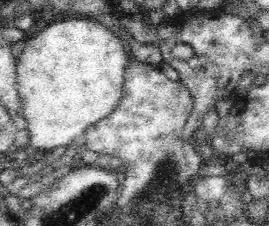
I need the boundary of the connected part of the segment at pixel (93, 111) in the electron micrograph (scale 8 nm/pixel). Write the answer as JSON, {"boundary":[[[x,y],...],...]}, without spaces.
{"boundary":[[[93,19],[51,22],[32,38],[25,38],[25,49],[16,59],[16,84],[22,104],[21,115],[27,121],[26,129],[31,140],[29,144],[36,150],[67,146],[83,135],[89,126],[111,114],[123,94],[121,84],[128,64],[127,58],[118,35]]]}

